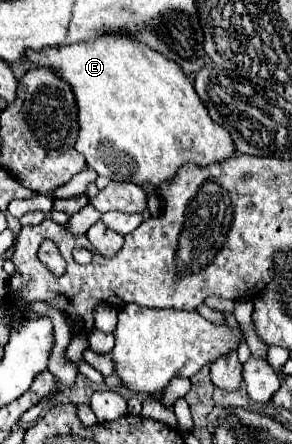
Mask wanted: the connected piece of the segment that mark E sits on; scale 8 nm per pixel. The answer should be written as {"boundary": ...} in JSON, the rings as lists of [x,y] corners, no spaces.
{"boundary":[[[107,32],[91,42],[51,46],[47,50],[39,50],[39,54],[31,54],[29,60],[37,66],[55,70],[55,74],[71,86],[75,104],[79,106],[79,134],[75,148],[85,156],[87,166],[91,166],[99,176],[137,186],[143,182],[159,186],[161,182],[171,180],[187,162],[209,166],[235,154],[231,136],[223,126],[211,120],[183,70],[161,54],[155,54],[155,50],[143,46],[143,42],[135,42],[127,32]]]}

